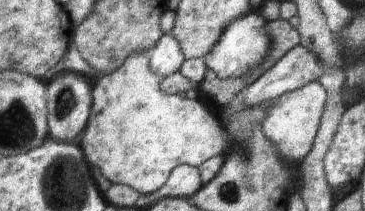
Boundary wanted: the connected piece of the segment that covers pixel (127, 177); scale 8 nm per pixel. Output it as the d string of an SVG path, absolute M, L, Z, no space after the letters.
M145 52L134 54L114 73L96 79L92 88L94 104L85 137L78 143L90 164L99 168L112 185L131 186L141 195L154 194L161 189L169 178L168 174L178 165L199 167L209 158L225 154L233 145L230 134L218 124L217 115L212 114L194 95L185 99L178 94L166 94L161 86L162 80L162 75L153 71L150 57Z

